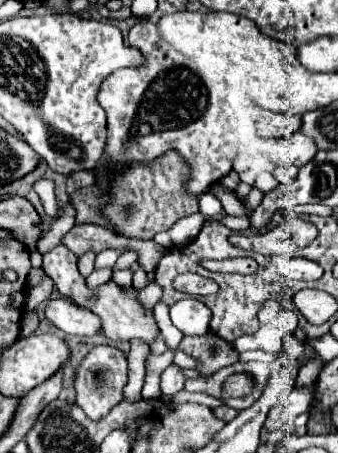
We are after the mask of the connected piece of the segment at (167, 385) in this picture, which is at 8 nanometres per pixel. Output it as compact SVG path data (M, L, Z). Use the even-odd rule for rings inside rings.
M171 363L163 373L161 373L161 393L163 395L173 395L183 389L187 377L183 375L183 369L175 363Z

